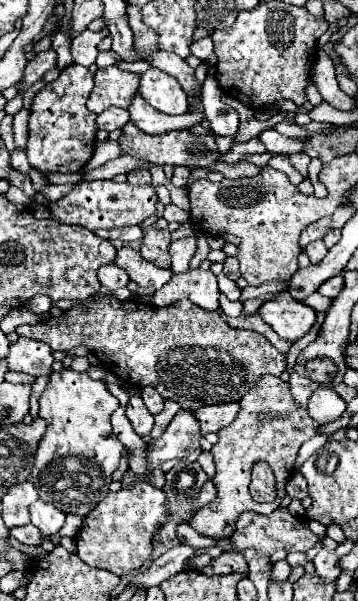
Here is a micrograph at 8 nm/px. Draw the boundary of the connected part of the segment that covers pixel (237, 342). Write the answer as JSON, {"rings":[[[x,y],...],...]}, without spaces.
{"rings":[[[101,295],[99,299],[77,303],[63,313],[63,317],[49,317],[37,325],[19,325],[17,335],[45,341],[53,351],[69,351],[85,345],[93,355],[97,355],[101,365],[121,381],[139,389],[151,385],[163,399],[173,399],[183,409],[191,411],[197,411],[203,405],[239,401],[261,375],[281,375],[287,367],[287,355],[271,347],[263,335],[229,327],[217,311],[205,311],[187,299],[175,301],[175,305],[155,307],[141,301],[119,301],[115,297]]]}

